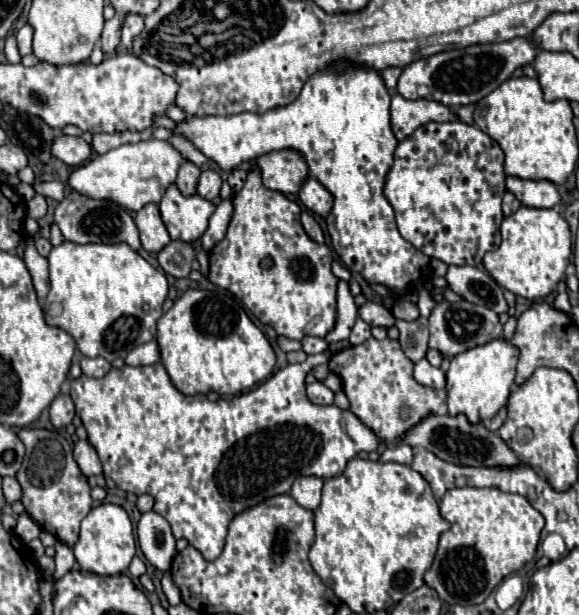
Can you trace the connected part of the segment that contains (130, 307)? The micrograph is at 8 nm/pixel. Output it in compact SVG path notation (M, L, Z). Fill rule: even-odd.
M62 242L52 248L50 256L50 294L44 302L46 322L58 326L74 336L78 350L96 358L102 356L108 362L124 358L132 348L150 342L156 336L156 322L162 316L162 304L168 298L168 282L162 272L152 268L138 252L128 244L74 244Z

